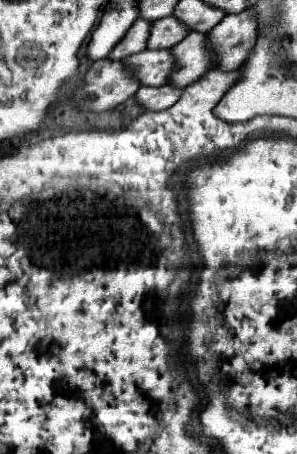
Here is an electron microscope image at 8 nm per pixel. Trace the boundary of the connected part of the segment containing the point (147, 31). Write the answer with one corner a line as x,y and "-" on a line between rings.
137,19
137,23
133,23
133,27
127,31
125,39
113,49
113,55
109,55
109,57
111,59
125,59
129,55
145,51
149,35
151,35
151,21

